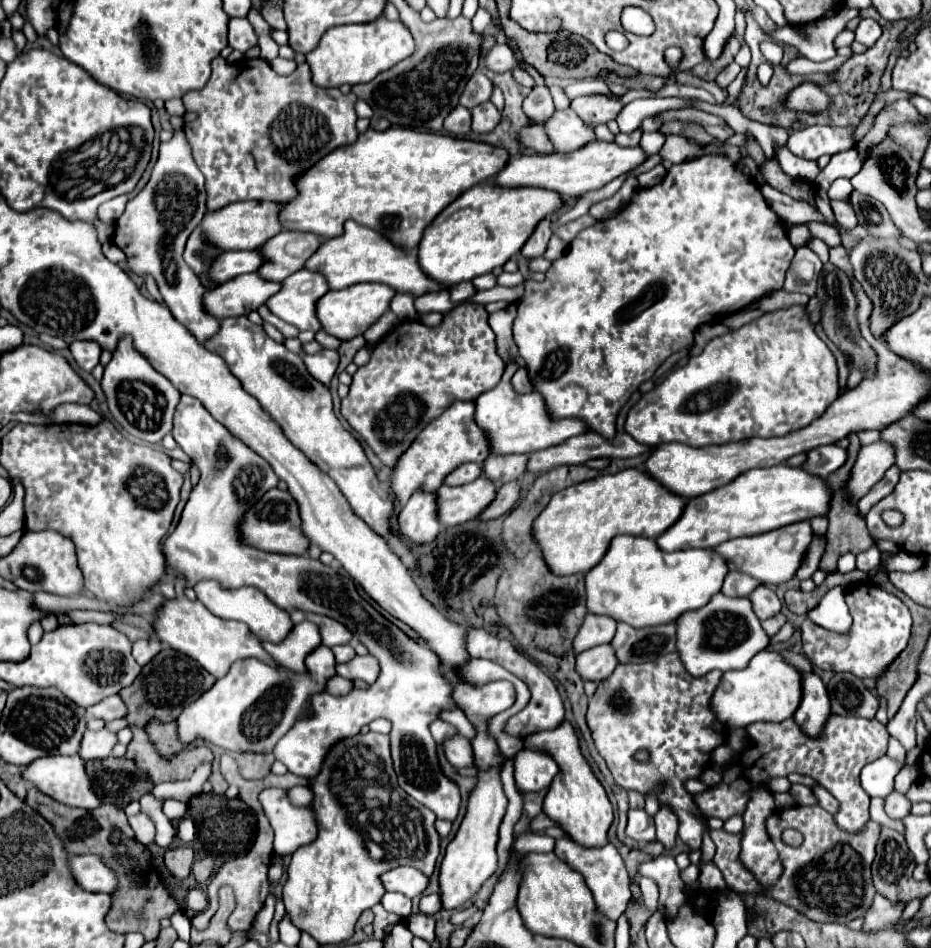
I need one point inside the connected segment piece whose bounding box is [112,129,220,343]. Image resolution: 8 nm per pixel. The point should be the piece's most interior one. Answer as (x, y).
(152, 232)

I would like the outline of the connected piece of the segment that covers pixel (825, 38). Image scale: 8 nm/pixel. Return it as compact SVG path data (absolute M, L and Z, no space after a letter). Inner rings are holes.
M845 8L834 19L816 21L812 25L806 25L808 35L798 35L798 31L794 31L790 25L786 25L786 27L774 31L772 37L782 43L798 47L798 51L810 61L826 61L836 55L834 37L844 29L844 25L859 14L860 11L857 9Z

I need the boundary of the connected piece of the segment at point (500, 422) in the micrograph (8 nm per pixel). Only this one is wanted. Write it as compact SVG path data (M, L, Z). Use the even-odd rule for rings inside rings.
M510 361L506 366L504 375L500 383L492 389L486 391L476 399L476 423L488 433L492 453L496 455L508 455L508 453L532 453L540 451L546 447L554 447L564 443L570 437L582 435L588 431L588 425L582 419L576 417L566 417L566 419L552 419L548 415L544 397L534 391L534 393L518 393L512 387L512 375L518 370L516 361Z

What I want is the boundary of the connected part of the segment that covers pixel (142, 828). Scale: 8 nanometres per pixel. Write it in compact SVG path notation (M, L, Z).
M140 811L138 815L128 817L128 823L130 823L130 827L132 827L134 835L136 835L136 841L140 841L142 845L154 843L154 833L156 833L154 821L144 811Z

